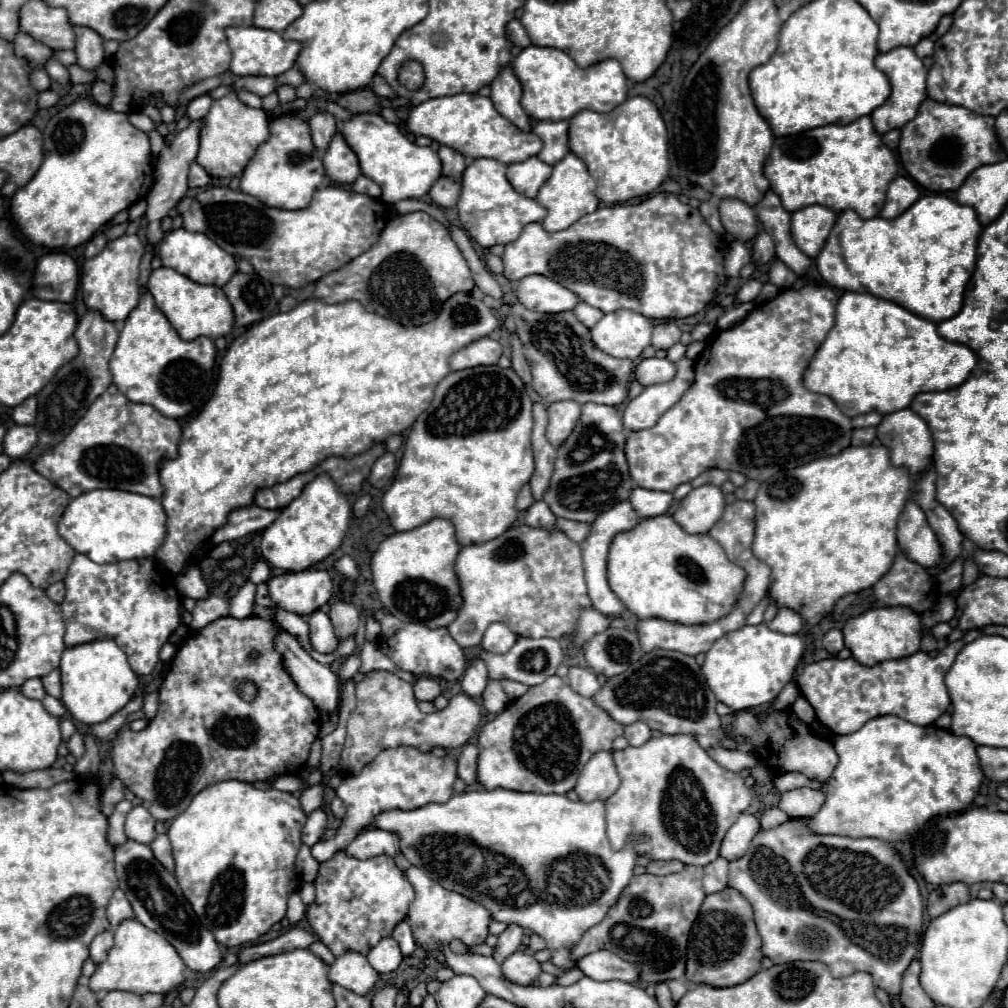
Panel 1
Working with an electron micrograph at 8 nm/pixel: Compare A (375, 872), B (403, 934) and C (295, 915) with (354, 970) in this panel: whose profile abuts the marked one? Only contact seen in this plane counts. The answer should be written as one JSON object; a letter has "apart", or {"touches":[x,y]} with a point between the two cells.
{"A":{"touches":[351,950]},"B":"apart","C":"apart"}

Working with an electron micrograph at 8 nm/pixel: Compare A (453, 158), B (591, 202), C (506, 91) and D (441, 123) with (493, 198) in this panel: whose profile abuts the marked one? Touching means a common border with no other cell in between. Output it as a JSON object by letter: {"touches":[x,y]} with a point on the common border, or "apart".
{"A":{"touches":[464,170]},"B":{"touches":[541,206]},"C":"apart","D":{"touches":[491,158]}}

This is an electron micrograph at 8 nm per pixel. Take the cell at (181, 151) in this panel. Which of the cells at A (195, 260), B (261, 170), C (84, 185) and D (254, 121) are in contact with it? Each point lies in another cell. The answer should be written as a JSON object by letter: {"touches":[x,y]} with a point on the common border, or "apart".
{"A":{"touches":[161,240]},"B":"apart","C":{"touches":[154,180]},"D":{"touches":[199,140]}}

